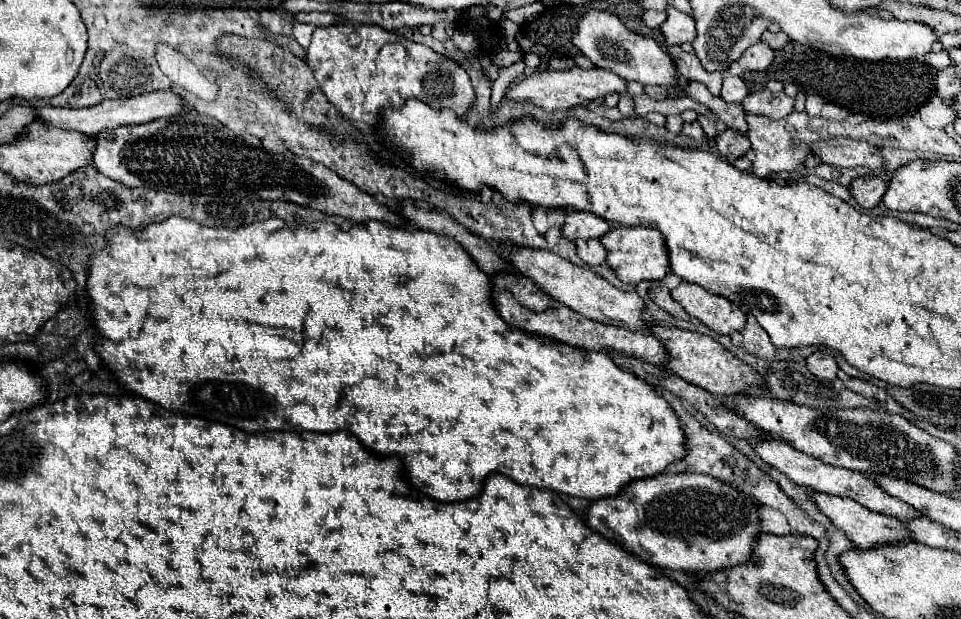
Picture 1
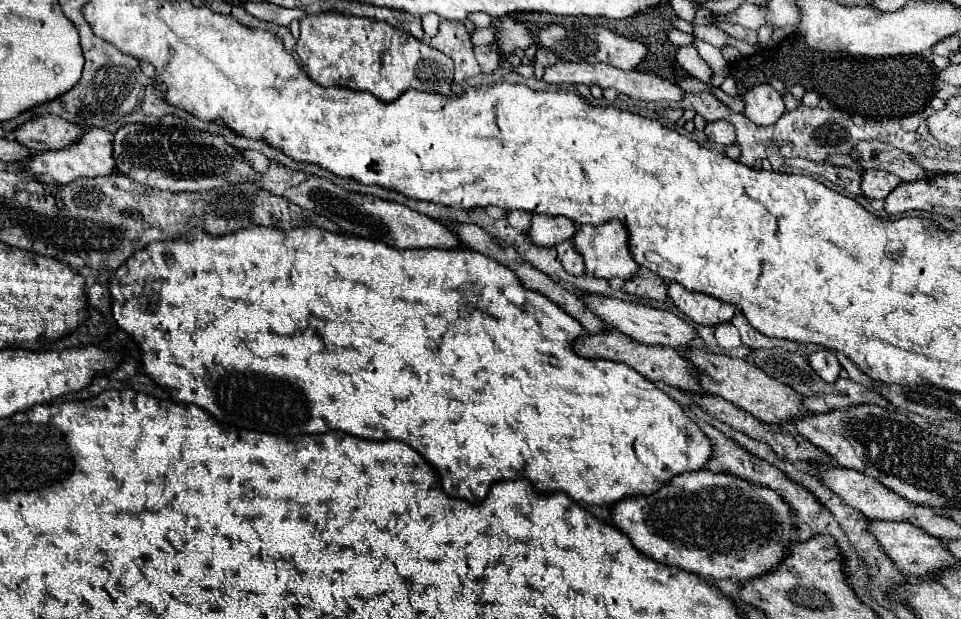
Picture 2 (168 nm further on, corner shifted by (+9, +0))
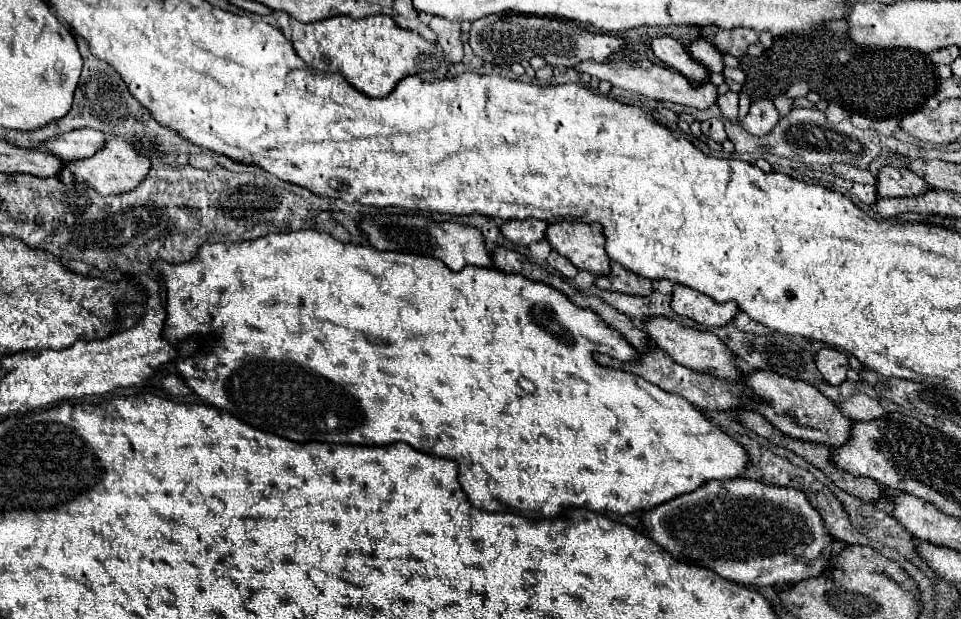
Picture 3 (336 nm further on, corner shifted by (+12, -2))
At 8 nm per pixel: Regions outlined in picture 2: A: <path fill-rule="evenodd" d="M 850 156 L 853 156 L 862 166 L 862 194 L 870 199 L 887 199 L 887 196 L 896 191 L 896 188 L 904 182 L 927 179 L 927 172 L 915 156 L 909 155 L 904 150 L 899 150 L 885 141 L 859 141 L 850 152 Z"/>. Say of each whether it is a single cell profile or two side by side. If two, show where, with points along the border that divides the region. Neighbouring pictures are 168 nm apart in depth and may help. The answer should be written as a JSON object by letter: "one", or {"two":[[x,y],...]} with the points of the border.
{"A":{"two":[[862,172],[872,168],[882,169],[895,173],[904,181]]}}

